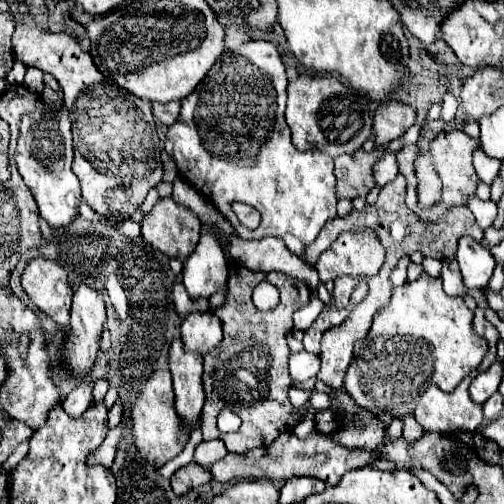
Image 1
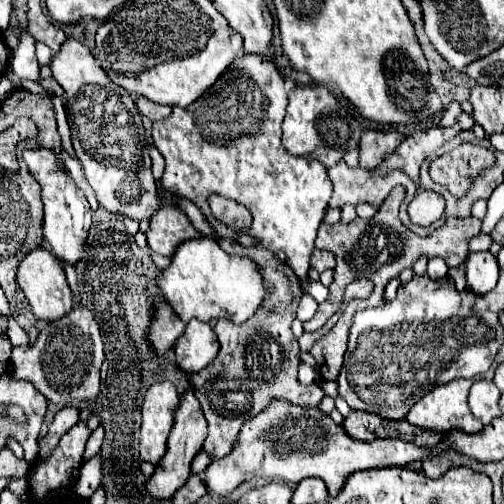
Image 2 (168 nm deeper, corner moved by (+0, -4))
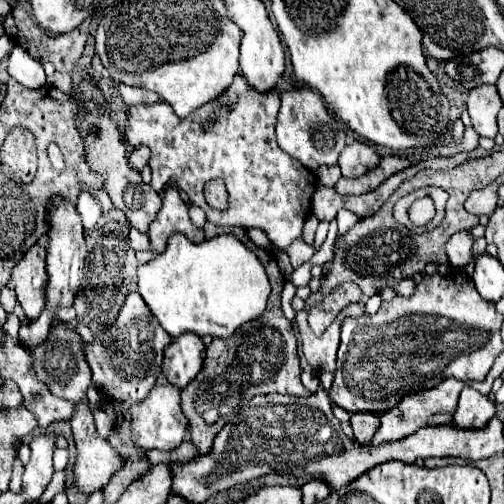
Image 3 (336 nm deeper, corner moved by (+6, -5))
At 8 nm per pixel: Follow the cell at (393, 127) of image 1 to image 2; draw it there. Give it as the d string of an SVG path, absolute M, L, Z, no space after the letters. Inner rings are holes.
M366 130L360 138L360 166L366 170L376 168L380 162L384 162L402 142L400 132L380 132L380 130Z

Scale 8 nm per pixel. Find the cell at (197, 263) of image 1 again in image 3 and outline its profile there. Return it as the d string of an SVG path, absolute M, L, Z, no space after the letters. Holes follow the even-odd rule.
M172 235L164 253L138 267L138 291L170 337L184 331L200 337L228 337L240 325L260 317L270 283L260 259L232 235L218 235L202 243Z

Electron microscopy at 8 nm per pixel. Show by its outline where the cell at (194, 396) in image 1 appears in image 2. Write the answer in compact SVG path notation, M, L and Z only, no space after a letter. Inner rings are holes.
M188 388L188 392L182 396L180 408L176 410L176 422L174 422L174 428L172 428L170 438L168 438L168 452L166 452L166 456L162 458L162 462L158 462L154 474L152 474L152 476L146 480L146 484L144 484L146 492L148 492L152 498L170 500L170 498L174 496L174 492L186 484L186 478L190 476L190 462L192 462L192 458L202 450L202 442L204 442L204 438L206 438L206 432L208 432L208 426L206 426L206 420L204 420L204 416L202 416L200 404L198 404L198 400L194 398L192 390Z

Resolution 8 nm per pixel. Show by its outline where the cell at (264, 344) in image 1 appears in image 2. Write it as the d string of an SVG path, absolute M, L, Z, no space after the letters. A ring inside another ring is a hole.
M220 238L218 244L228 254L248 254L262 268L266 298L258 312L244 324L232 324L228 320L218 320L214 332L220 342L220 352L204 370L190 376L190 386L194 396L198 398L204 418L208 422L208 436L204 440L204 452L212 458L224 458L230 454L232 444L240 432L240 426L262 412L272 398L286 398L292 404L302 408L318 406L324 398L324 390L320 386L306 386L298 382L298 366L300 366L300 348L298 340L290 330L290 324L296 318L296 308L302 296L298 276L276 258L270 250L244 248L236 240ZM284 272L290 272L290 280ZM234 366L234 368L232 368ZM232 382L238 382L238 390L230 390Z

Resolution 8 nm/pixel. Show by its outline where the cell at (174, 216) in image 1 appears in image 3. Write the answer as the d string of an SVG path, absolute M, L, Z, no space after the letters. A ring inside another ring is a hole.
M168 189L164 195L164 205L148 229L152 251L162 253L166 249L168 237L176 233L186 235L192 243L204 241L204 231L196 229L194 223L190 221L188 205L182 201L180 193L176 189Z

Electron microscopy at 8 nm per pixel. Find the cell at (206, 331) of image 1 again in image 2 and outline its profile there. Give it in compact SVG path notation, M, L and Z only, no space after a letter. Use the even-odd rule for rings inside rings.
M190 320L186 324L186 332L178 342L174 344L176 364L186 374L196 374L198 370L204 370L206 364L210 364L220 350L218 338L214 330L204 324Z

